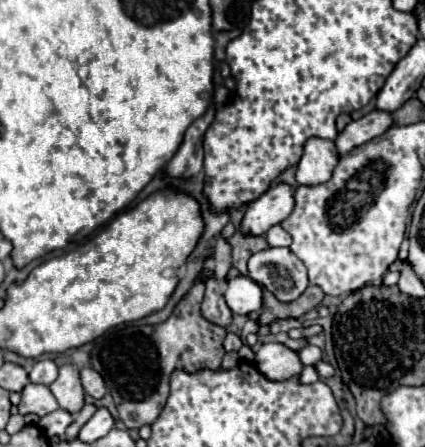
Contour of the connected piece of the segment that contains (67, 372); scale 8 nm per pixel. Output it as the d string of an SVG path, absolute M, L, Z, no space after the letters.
M63 364L59 368L57 380L49 386L53 396L57 398L59 406L71 414L79 412L83 408L83 386L79 380L79 368L75 364Z

